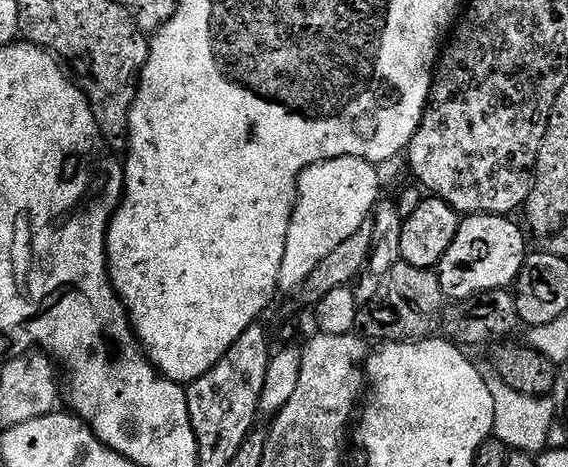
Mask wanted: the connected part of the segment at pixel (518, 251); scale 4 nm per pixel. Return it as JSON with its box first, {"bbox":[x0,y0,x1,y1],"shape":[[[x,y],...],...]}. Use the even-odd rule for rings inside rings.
{"bbox":[437,213,526,296],"shape":[[[491,213],[467,214],[459,225],[455,233],[454,241],[450,243],[450,248],[440,259],[437,268],[437,275],[443,292],[450,296],[458,291],[476,291],[480,287],[484,289],[493,287],[508,287],[519,280],[526,265],[526,254],[524,255],[524,245],[518,241],[518,229],[509,216],[491,215]]]}

